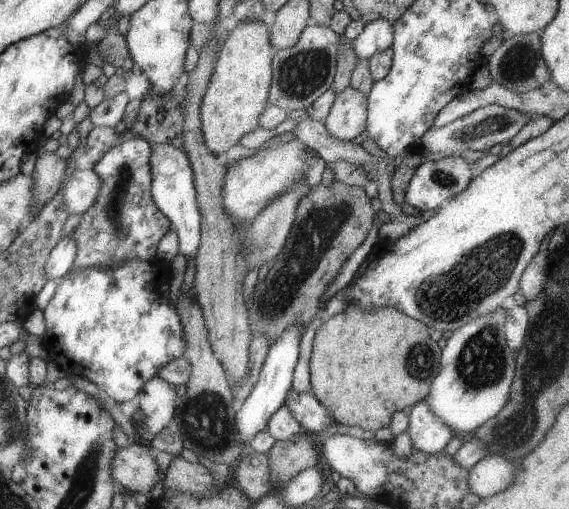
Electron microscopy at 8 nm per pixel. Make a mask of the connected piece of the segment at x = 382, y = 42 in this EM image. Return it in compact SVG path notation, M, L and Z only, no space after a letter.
M378 18L364 24L361 33L351 40L351 47L353 47L356 59L368 59L368 57L371 57L371 54L390 47L392 37L392 22Z

